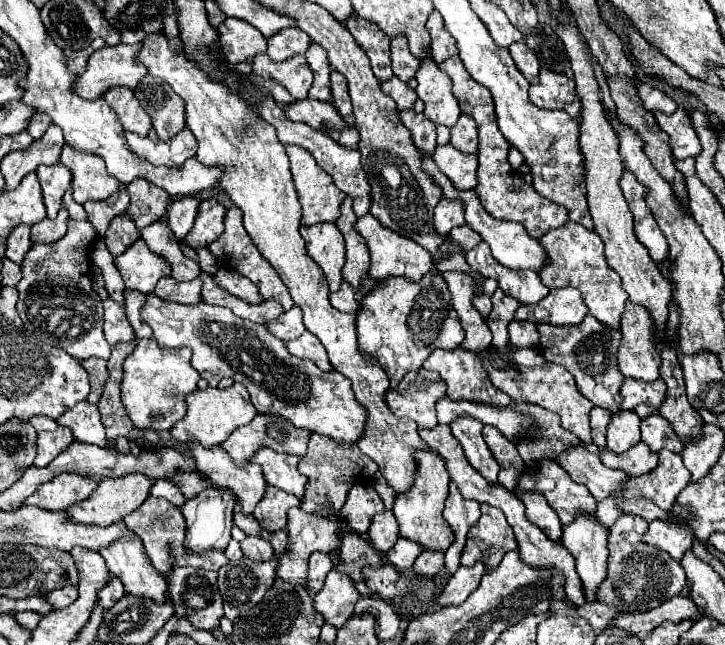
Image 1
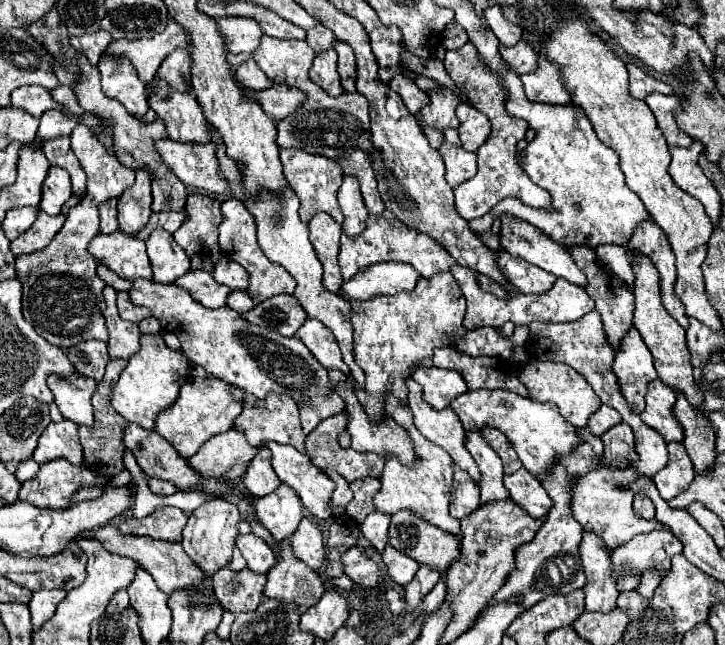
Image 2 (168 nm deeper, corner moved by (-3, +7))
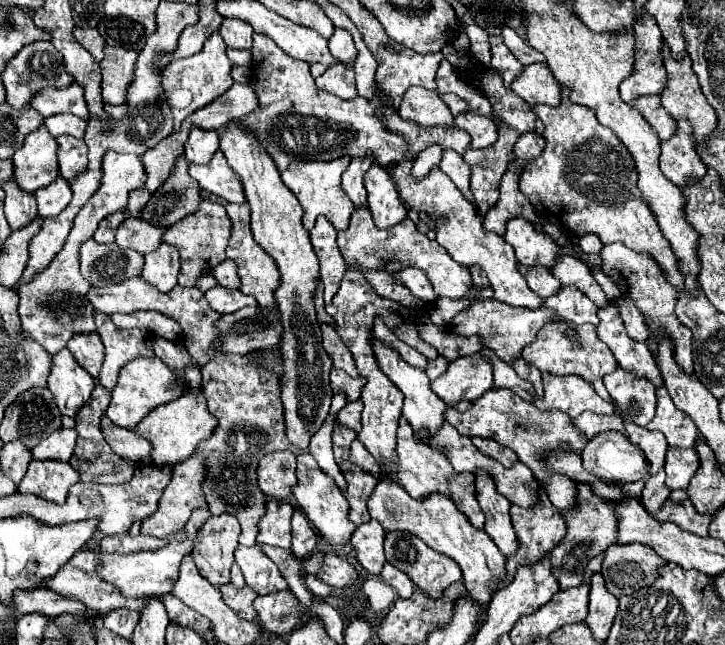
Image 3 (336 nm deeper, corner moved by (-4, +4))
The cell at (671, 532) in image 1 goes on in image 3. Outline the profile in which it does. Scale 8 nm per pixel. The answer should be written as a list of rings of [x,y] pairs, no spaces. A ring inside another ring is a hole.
[[[642,543],[610,545],[604,551],[602,577],[608,591],[614,597],[630,595],[642,587],[648,587],[658,577],[658,567],[666,561],[654,553],[654,549]]]

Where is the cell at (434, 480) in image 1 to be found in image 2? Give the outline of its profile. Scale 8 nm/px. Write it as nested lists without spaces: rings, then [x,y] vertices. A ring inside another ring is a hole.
[[[401,510],[393,514],[389,526],[389,544],[401,550],[403,554],[411,556],[413,560],[421,564],[429,564],[439,572],[451,566],[451,562],[459,556],[459,548],[461,548],[461,540],[457,540],[457,536],[449,536],[449,532],[441,532],[441,528],[429,524],[427,520],[421,520],[419,516],[413,516],[413,512],[409,510]]]

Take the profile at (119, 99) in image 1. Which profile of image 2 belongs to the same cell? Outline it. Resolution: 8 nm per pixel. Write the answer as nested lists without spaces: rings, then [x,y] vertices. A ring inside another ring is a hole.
[[[105,56],[99,60],[97,68],[101,72],[101,86],[105,96],[119,100],[133,116],[147,114],[149,106],[145,84],[137,78],[137,72],[129,60]]]

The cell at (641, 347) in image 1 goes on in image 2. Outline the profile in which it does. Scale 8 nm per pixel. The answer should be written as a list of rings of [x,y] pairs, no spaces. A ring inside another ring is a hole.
[[[631,328],[621,340],[619,350],[615,352],[613,372],[629,406],[637,414],[641,414],[645,410],[648,383],[657,379],[658,375],[651,360],[651,352],[645,346],[637,328]]]

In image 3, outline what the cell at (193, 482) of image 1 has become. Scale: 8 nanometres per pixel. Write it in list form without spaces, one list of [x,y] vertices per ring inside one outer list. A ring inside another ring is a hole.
[[[104,415],[102,421],[100,421],[100,427],[102,427],[102,435],[104,439],[108,441],[108,445],[124,459],[132,461],[132,463],[142,463],[142,465],[152,465],[150,463],[150,451],[152,451],[152,445],[138,437],[134,431],[128,431],[128,429],[120,429],[116,425],[112,425],[112,421]]]

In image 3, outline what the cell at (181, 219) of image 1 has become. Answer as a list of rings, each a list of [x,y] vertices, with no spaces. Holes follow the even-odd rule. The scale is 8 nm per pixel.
[[[128,217],[116,233],[116,245],[122,249],[134,249],[134,251],[146,255],[146,253],[152,253],[154,249],[158,249],[158,245],[162,243],[164,231],[166,231],[164,227],[156,227],[148,221]]]

